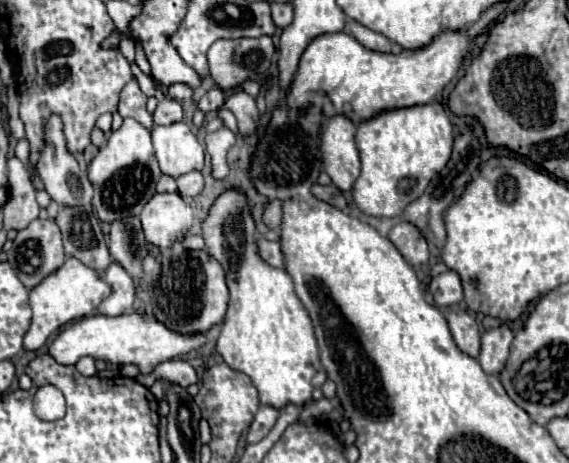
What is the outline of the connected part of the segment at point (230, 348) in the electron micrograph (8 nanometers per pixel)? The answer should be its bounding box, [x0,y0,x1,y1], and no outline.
[202,190,322,408]

